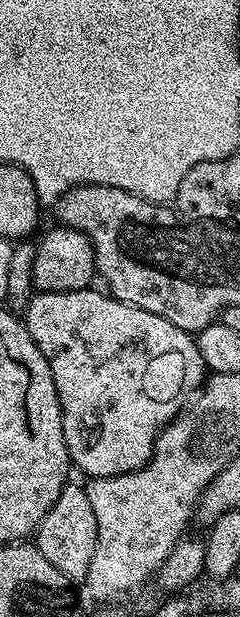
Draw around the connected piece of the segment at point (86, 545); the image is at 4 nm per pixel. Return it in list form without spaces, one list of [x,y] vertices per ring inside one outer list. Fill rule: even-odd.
[[[68,483],[60,491],[60,499],[52,503],[48,515],[38,525],[36,544],[40,555],[56,567],[72,583],[85,582],[92,555],[96,555],[96,511],[92,511],[92,499],[85,488]]]

